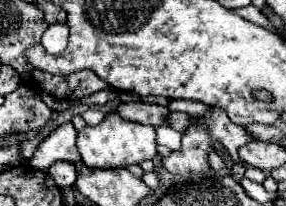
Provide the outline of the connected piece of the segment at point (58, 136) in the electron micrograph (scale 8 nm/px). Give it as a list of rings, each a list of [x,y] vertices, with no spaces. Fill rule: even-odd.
[[[70,121],[60,125],[38,145],[38,149],[34,151],[34,157],[28,159],[28,165],[40,171],[46,171],[56,161],[70,161],[74,165],[80,163],[82,157],[78,157],[76,135],[78,133]]]

